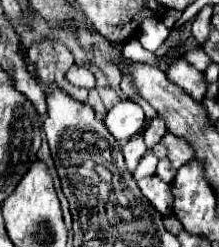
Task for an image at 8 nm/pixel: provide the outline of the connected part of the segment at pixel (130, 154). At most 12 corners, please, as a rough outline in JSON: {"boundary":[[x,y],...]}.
{"boundary":[[137,133],[123,145],[127,169],[133,173],[147,153],[143,135]]}

